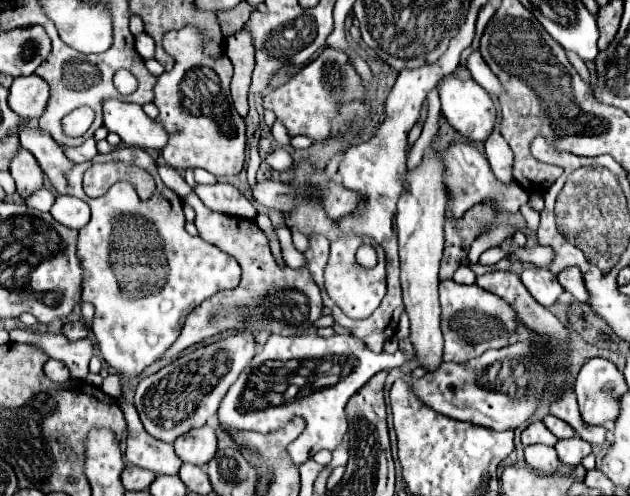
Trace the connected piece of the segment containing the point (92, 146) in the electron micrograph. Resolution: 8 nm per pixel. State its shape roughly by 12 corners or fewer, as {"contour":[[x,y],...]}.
{"contour":[[86,139],[78,147],[62,147],[64,155],[74,163],[90,161],[96,141]]}

